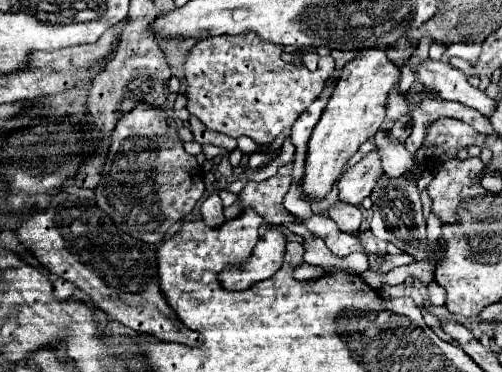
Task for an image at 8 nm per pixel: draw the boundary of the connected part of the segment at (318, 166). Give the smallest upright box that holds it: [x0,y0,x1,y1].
[303,48,401,200]

